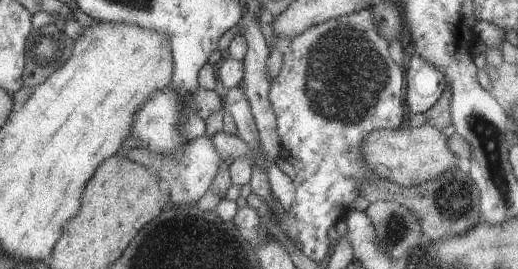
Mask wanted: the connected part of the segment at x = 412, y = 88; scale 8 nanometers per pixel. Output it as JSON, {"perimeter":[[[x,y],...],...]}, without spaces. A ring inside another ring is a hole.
{"perimeter":[[[413,54],[407,70],[407,113],[424,114],[437,103],[446,91],[446,78],[428,61]]]}

